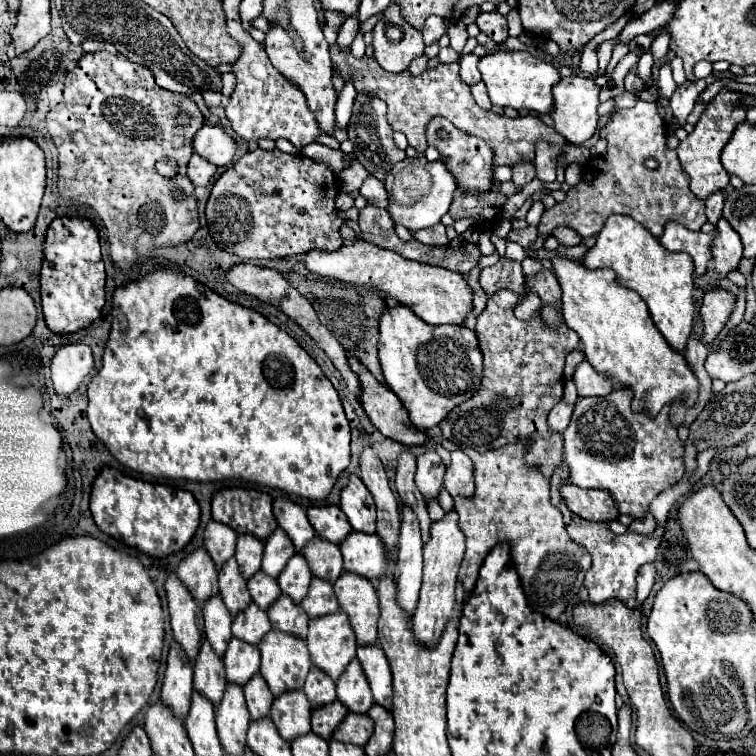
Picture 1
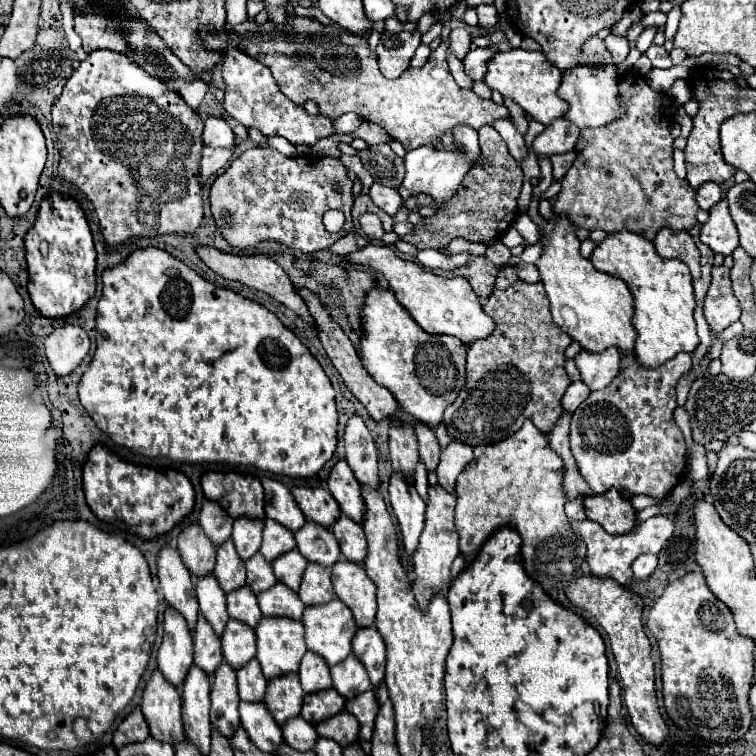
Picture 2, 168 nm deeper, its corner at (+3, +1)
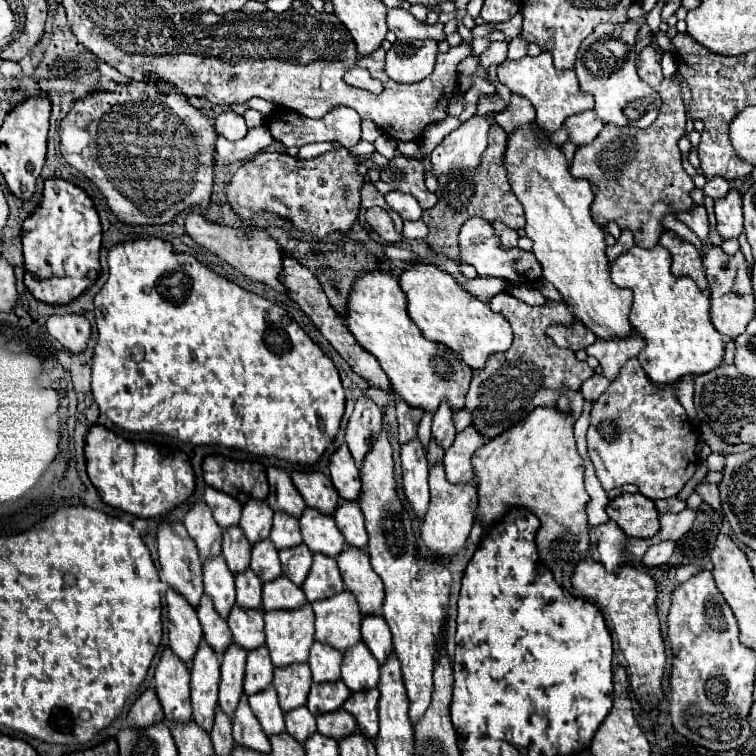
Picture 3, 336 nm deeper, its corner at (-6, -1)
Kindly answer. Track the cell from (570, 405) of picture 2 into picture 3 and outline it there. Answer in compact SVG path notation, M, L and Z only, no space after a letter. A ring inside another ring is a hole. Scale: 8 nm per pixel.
M594 374L594 376L590 376L590 378L582 384L580 392L582 392L582 396L584 396L586 400L596 400L608 386L610 386L610 380L608 380L606 376Z

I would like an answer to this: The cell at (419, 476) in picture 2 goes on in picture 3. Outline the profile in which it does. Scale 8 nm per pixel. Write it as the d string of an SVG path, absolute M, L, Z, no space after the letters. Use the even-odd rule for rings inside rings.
M424 412L422 420L420 420L420 426L418 426L418 438L422 440L424 448L428 448L428 442L430 442L430 432L432 432L432 418L434 418L434 412Z

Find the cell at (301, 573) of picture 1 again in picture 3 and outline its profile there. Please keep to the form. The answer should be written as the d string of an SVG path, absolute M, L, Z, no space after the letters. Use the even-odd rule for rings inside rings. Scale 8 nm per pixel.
M300 544L296 548L282 548L280 562L282 562L282 574L300 586L312 566L312 552L310 548L306 548L306 544Z

